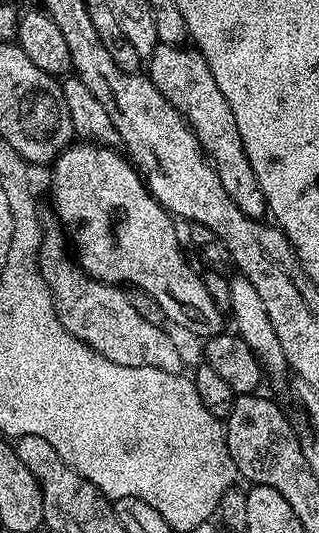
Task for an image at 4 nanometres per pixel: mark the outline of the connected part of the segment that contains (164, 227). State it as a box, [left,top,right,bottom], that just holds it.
[52,143,222,339]

